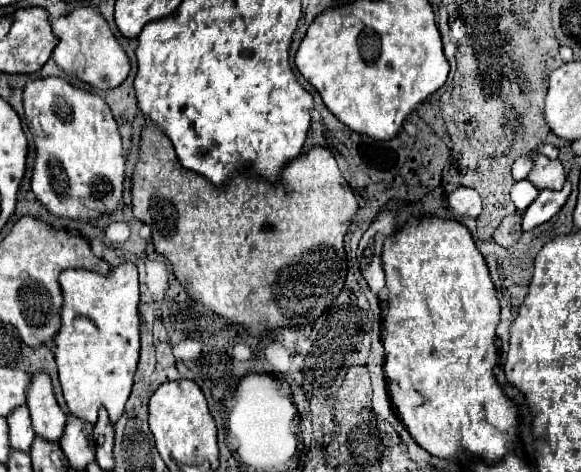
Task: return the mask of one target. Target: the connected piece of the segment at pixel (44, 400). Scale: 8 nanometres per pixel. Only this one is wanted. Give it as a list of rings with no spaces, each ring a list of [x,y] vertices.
[[[34,372],[30,382],[32,384],[26,392],[26,406],[30,410],[34,432],[44,436],[46,440],[58,442],[64,432],[66,416],[54,398],[50,376],[46,372]]]

